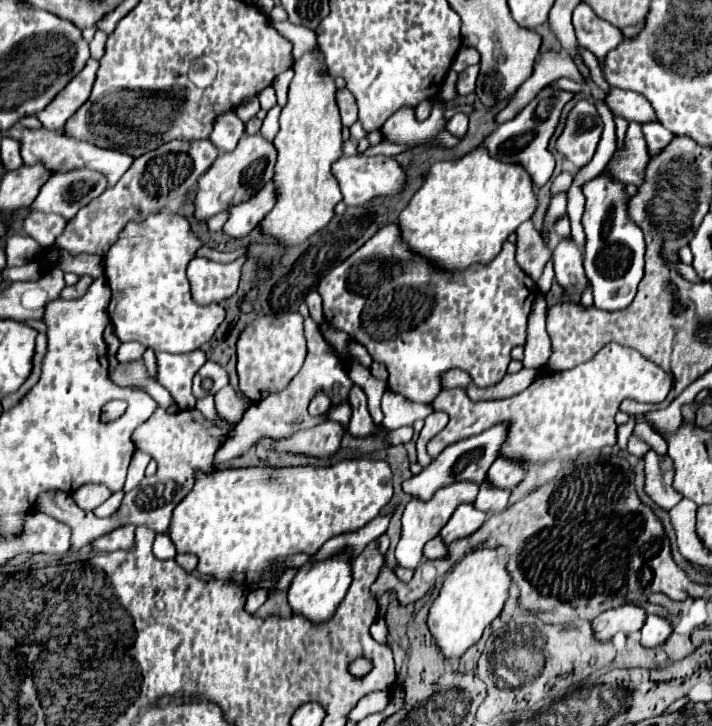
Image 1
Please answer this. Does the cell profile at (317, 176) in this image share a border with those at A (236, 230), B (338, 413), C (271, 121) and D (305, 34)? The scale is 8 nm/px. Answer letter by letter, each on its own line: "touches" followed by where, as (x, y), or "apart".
A: touches (273, 205)
B: apart
C: touches (278, 125)
D: touches (307, 53)

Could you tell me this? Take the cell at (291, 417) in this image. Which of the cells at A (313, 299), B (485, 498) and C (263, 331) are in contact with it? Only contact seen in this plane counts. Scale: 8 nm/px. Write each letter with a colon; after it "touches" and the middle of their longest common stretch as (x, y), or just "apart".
A: touches (315, 321)
B: apart
C: touches (299, 369)

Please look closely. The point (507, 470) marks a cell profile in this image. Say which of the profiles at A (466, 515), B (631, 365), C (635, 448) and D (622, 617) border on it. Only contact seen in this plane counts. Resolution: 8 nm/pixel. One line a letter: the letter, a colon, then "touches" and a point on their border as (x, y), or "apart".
A: apart
B: touches (511, 460)
C: apart
D: apart

